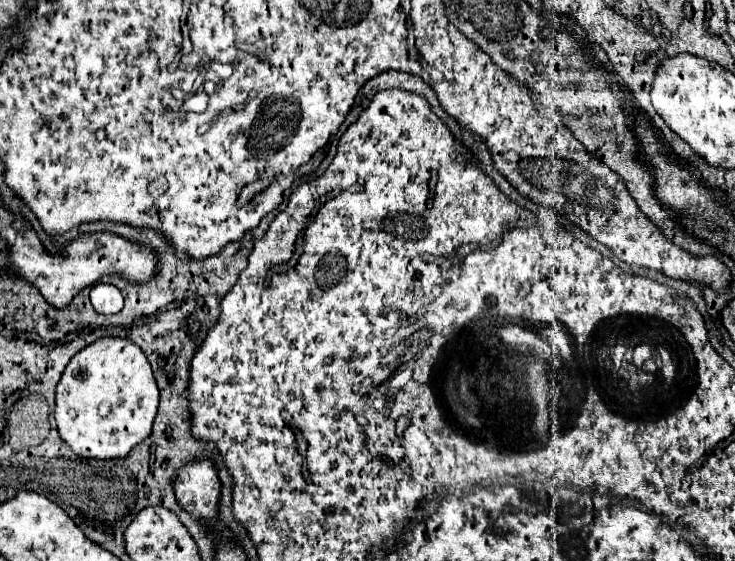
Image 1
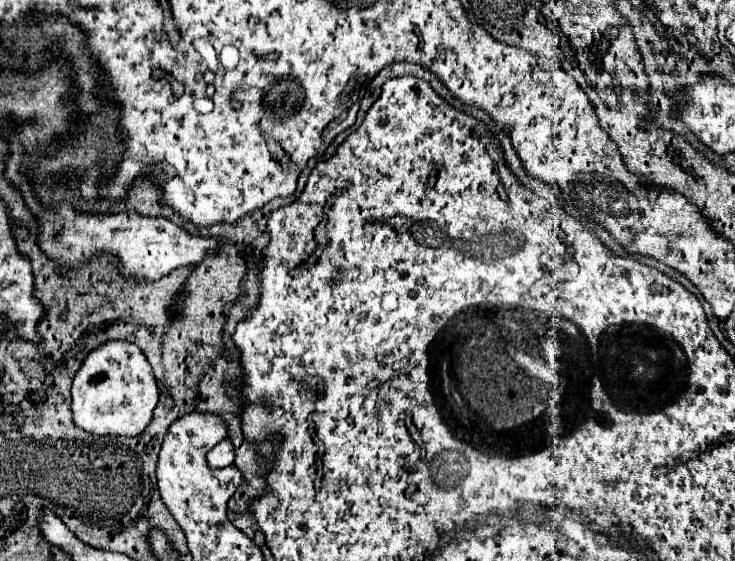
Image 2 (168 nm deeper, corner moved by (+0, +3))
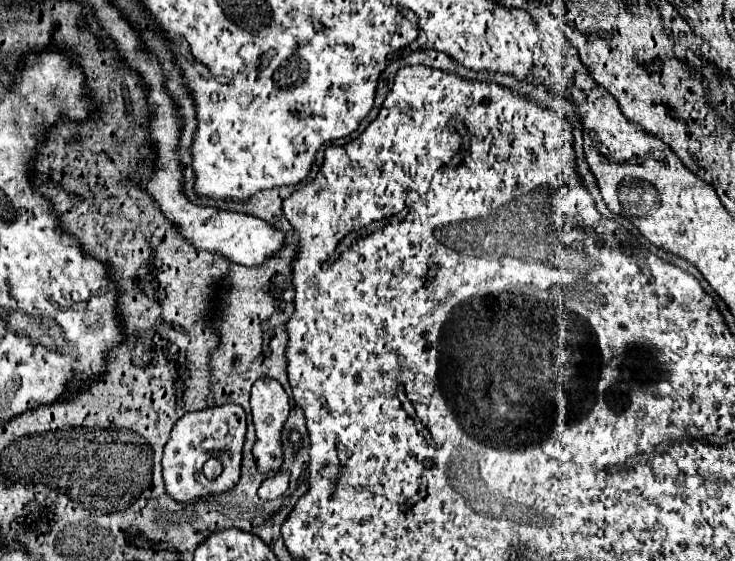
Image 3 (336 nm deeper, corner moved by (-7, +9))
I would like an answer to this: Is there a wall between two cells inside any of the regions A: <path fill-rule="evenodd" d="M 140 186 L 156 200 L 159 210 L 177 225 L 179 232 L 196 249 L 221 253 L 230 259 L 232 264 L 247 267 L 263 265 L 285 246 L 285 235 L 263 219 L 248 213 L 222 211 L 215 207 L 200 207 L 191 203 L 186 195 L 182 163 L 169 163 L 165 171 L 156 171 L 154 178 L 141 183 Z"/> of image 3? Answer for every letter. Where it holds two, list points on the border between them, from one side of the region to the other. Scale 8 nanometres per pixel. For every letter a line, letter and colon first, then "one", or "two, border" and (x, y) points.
A: one

